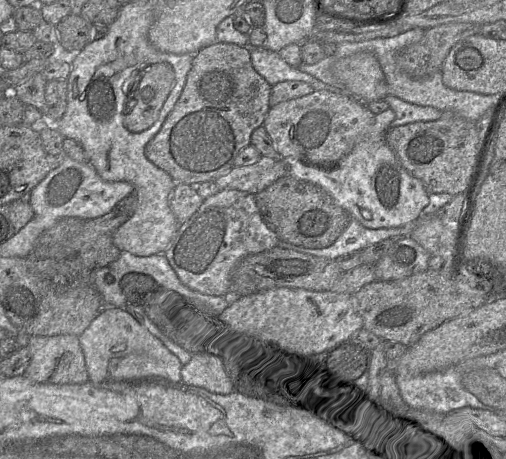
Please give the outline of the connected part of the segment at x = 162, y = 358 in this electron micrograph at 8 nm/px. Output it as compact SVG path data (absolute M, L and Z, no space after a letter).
M103 308L88 328L79 335L89 381L154 380L182 381L181 361L153 334L124 309Z

